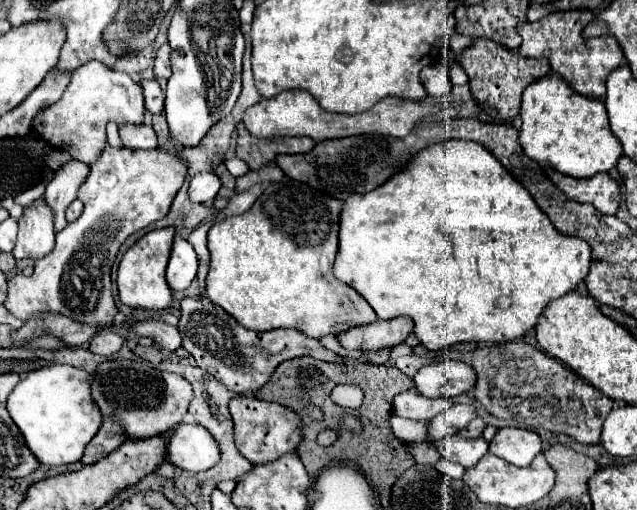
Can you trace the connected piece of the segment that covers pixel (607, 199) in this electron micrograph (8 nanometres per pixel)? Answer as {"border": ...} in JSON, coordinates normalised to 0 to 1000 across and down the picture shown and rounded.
{"border":[[[856,327],[865,355],[900,394],[928,398],[947,422],[965,422],[972,410],[972,363],[956,339],[937,339],[925,351],[890,347],[865,327]]]}

